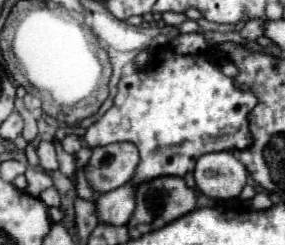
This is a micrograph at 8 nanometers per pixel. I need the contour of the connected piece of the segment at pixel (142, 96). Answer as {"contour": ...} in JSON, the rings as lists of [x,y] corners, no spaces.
{"contour":[[[158,48],[152,52],[150,62],[146,68],[136,70],[134,74],[122,76],[118,82],[118,94],[114,96],[112,108],[98,120],[94,122],[86,134],[84,134],[84,144],[86,146],[106,146],[112,142],[134,142],[138,152],[140,152],[140,164],[136,168],[136,174],[126,186],[120,186],[112,192],[100,194],[94,204],[96,204],[96,216],[104,224],[114,224],[114,226],[124,226],[130,216],[134,204],[134,192],[136,184],[140,180],[152,180],[156,176],[184,176],[194,168],[194,162],[208,152],[222,152],[230,148],[250,148],[252,138],[248,132],[248,112],[256,106],[256,96],[250,92],[240,92],[232,78],[224,76],[216,64],[208,62],[202,56],[180,56],[172,48]]]}

